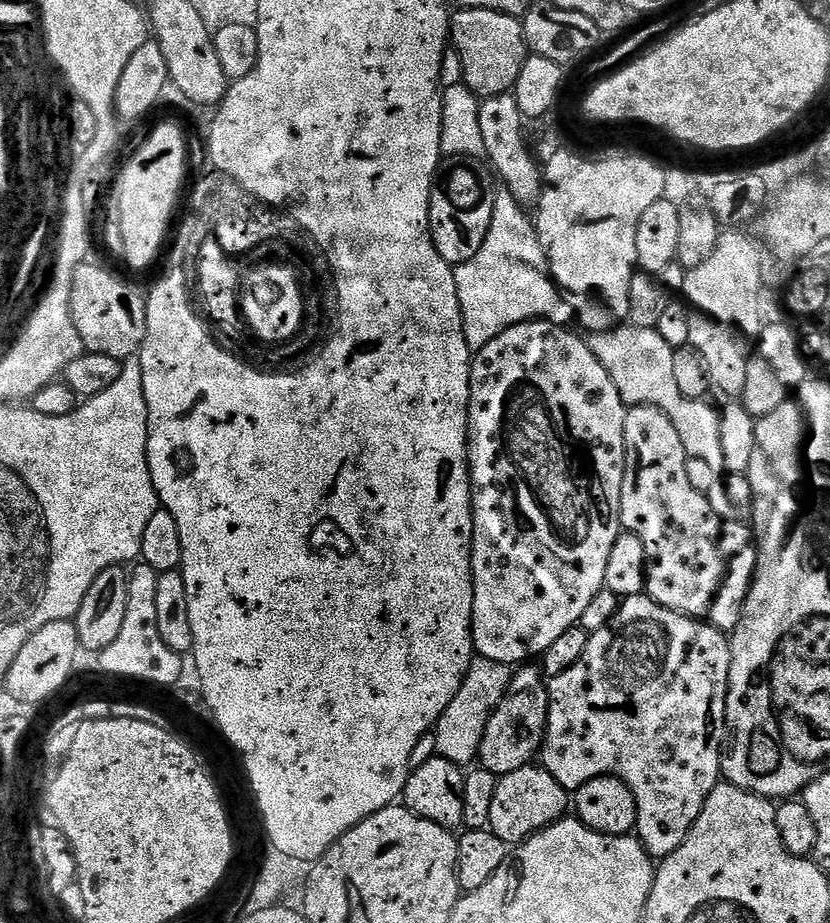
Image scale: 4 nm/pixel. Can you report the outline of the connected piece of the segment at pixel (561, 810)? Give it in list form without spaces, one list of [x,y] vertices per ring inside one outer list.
[[[533,762],[522,766],[522,770],[514,770],[497,779],[488,828],[495,836],[502,838],[502,842],[519,846],[534,833],[548,828],[556,820],[564,819],[569,808],[568,789],[558,786],[558,782],[554,782],[554,774],[550,774],[539,763]]]

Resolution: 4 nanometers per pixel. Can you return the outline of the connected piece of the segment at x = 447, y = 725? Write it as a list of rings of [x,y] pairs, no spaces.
[[[481,655],[473,659],[458,694],[454,694],[454,702],[446,706],[442,718],[435,726],[436,755],[443,760],[449,760],[451,764],[461,766],[472,766],[477,763],[484,731],[494,710],[508,693],[508,688],[512,684],[512,674],[513,669],[502,662],[494,662]]]

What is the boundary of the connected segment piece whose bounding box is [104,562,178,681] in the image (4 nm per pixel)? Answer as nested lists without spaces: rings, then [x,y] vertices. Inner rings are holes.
[[[136,562],[131,565],[127,577],[128,593],[126,594],[124,629],[120,634],[120,639],[105,647],[107,656],[104,656],[104,666],[113,672],[145,676],[152,680],[175,680],[178,669],[176,656],[173,656],[167,648],[160,644],[157,626],[158,612],[154,610],[158,574],[149,564]]]

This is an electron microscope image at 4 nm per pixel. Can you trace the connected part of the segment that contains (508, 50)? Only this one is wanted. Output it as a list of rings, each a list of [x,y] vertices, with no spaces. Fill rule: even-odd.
[[[462,8],[450,16],[450,44],[461,58],[462,83],[479,98],[511,93],[526,59],[523,23],[494,10]]]

